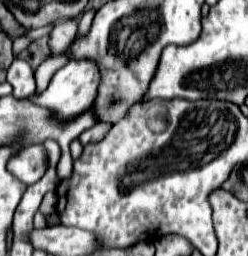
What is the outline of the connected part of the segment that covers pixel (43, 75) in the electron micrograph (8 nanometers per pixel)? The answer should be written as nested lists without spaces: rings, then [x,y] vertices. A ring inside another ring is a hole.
[[[67,50],[65,54],[61,54],[61,56],[57,56],[57,58],[47,58],[47,60],[35,70],[35,74],[37,74],[37,92],[45,90],[45,86],[47,86],[49,80],[51,80],[51,76],[53,76],[59,68],[63,68],[63,66],[67,64],[67,60],[69,60],[69,50]]]

